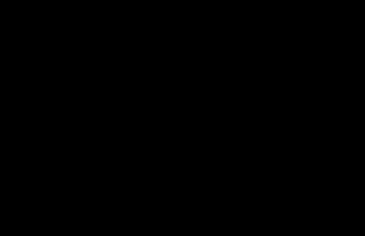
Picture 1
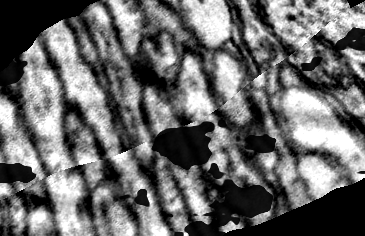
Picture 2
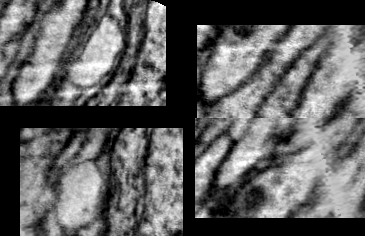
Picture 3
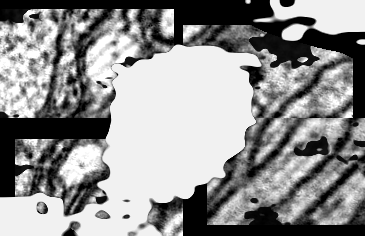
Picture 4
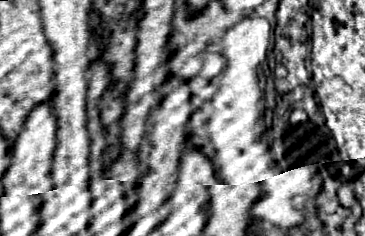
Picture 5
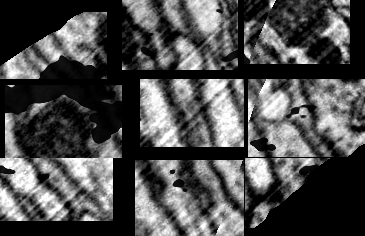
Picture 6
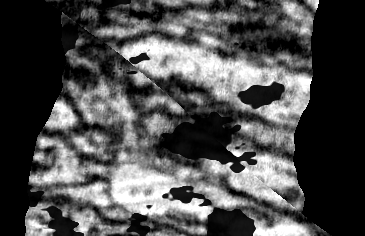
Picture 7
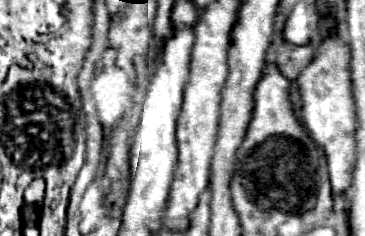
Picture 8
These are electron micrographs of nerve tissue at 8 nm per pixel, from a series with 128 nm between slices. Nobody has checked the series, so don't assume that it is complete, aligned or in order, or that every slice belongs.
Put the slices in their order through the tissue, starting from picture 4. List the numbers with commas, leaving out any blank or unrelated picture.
4, 3, 2, 5, 7, 6, 8

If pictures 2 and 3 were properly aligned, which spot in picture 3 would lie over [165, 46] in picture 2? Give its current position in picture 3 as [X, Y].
[38, 43]

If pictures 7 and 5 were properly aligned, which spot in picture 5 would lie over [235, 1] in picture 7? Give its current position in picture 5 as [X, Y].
[43, 88]

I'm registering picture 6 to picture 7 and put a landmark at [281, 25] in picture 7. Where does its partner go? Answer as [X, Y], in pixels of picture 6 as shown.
[42, 118]

